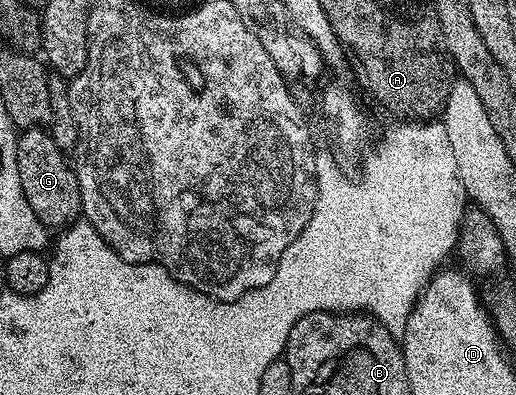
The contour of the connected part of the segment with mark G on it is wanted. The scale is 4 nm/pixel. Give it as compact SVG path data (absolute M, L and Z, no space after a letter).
M49 128L24 129L18 133L18 146L16 147L16 167L20 171L20 187L24 187L24 199L28 199L28 207L46 225L47 230L61 231L74 224L82 217L82 196L80 183L73 164L66 162L67 154L56 147L56 139L52 139Z

